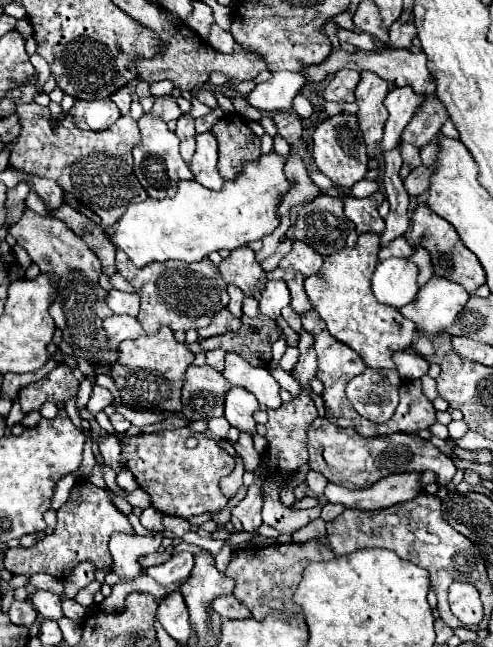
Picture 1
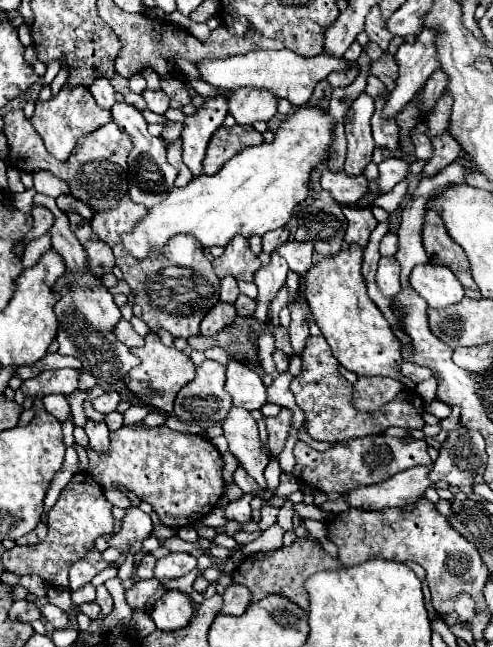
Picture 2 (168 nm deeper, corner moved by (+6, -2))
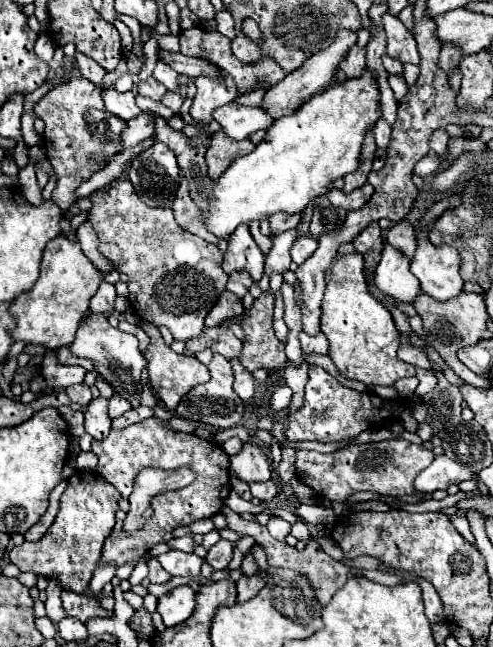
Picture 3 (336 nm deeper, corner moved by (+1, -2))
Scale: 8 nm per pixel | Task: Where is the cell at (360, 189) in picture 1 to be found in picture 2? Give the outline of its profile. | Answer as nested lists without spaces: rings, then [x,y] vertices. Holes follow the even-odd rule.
[[[391,157],[391,159],[385,159],[383,163],[379,163],[379,177],[377,177],[379,193],[391,191],[399,181],[403,181],[407,177],[407,167],[409,167],[409,163],[405,163],[403,159],[397,159],[397,157]]]

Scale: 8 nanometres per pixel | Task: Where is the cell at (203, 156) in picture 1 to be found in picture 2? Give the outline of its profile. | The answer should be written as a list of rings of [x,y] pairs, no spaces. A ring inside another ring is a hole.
[[[207,99],[207,103],[197,109],[195,115],[187,117],[181,139],[183,139],[183,163],[191,169],[193,177],[199,177],[203,173],[203,157],[207,151],[207,145],[211,141],[211,135],[221,127],[223,119],[227,117],[227,99]]]

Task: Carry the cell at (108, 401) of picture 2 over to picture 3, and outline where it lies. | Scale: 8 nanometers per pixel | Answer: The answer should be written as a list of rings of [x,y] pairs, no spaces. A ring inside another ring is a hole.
[[[114,393],[112,395],[112,399],[108,399],[108,413],[110,413],[110,417],[114,419],[114,417],[120,417],[122,413],[126,413],[126,411],[130,411],[130,403],[126,401],[126,399],[122,399],[118,393]]]

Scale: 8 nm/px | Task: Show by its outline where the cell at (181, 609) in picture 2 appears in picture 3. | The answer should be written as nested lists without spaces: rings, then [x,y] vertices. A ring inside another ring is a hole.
[[[182,585],[158,599],[158,613],[162,615],[162,621],[166,627],[174,627],[192,615],[194,605],[196,605],[194,589],[188,585]]]

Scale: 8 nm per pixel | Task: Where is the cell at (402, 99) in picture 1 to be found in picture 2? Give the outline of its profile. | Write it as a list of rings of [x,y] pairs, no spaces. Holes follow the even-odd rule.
[[[423,29],[413,45],[403,43],[395,59],[399,65],[399,77],[395,81],[395,89],[389,91],[389,97],[385,101],[381,115],[383,119],[395,117],[409,101],[413,101],[425,81],[439,69],[433,47],[433,31]]]

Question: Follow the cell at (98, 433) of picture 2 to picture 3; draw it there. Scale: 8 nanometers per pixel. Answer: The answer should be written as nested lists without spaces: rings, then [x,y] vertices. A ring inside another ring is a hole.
[[[96,397],[88,403],[86,413],[86,433],[90,433],[94,439],[104,439],[110,433],[110,417],[108,417],[108,401],[104,397]]]

